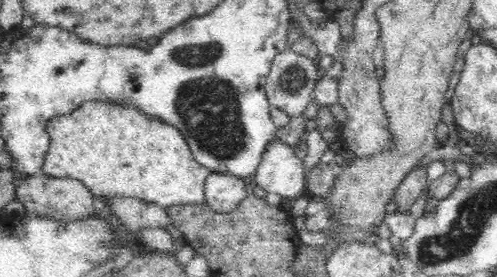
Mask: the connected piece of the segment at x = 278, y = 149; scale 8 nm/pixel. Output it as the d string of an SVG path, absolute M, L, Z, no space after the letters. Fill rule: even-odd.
M278 139L268 144L250 180L260 185L266 193L278 194L286 201L308 194L303 159L296 157L294 147Z

